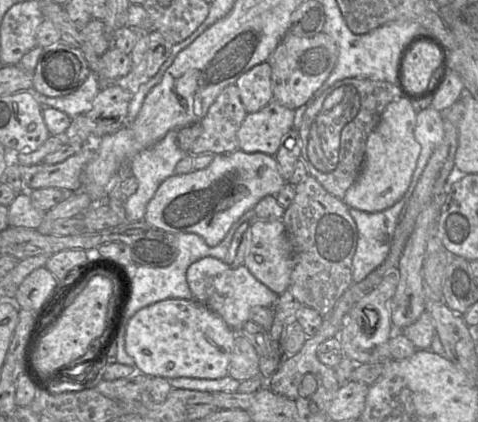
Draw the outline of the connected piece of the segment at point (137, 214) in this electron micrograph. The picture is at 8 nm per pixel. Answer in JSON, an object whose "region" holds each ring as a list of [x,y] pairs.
{"region":[[[170,130],[155,145],[137,153],[131,161],[131,175],[133,175],[138,187],[134,194],[124,200],[126,222],[136,222],[144,219],[147,204],[154,196],[160,184],[169,176],[175,174],[177,163],[187,154],[177,145],[177,130]]]}

